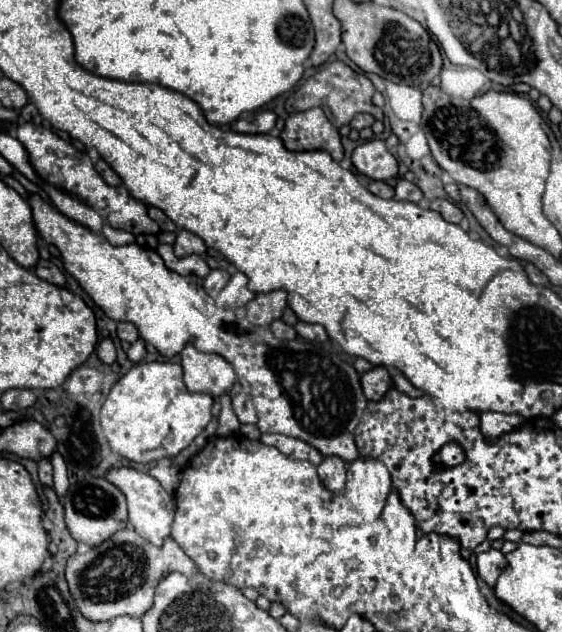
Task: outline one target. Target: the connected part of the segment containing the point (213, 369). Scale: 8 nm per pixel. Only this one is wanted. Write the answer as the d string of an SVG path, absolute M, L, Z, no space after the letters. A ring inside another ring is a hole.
M193 342L181 350L181 366L189 392L209 392L219 398L235 382L235 370L223 356L199 352Z

